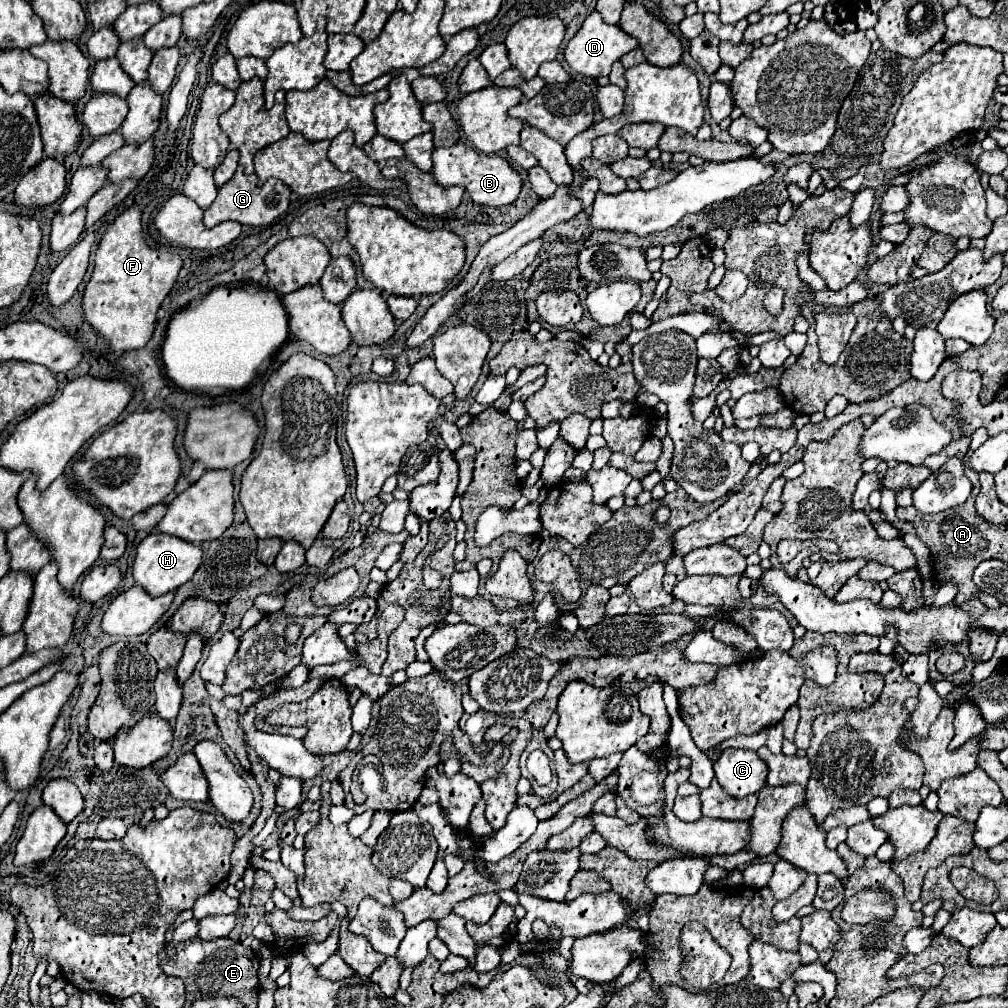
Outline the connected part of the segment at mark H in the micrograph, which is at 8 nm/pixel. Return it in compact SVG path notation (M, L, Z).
M152 532L138 546L132 574L134 574L136 584L144 586L150 596L160 596L166 592L174 592L176 588L186 584L194 576L194 572L198 570L200 562L202 562L202 548L200 546L184 542L184 540L170 536L170 534Z

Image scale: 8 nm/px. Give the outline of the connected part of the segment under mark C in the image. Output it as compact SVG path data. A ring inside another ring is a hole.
M728 748L714 762L716 780L734 798L756 794L766 784L768 766L754 750Z

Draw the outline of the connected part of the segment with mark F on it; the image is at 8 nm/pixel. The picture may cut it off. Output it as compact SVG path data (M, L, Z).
M130 206L108 226L94 258L94 272L84 290L86 320L110 342L114 352L136 350L148 344L156 328L156 312L170 294L182 268L178 254L160 252L146 244L140 208Z

